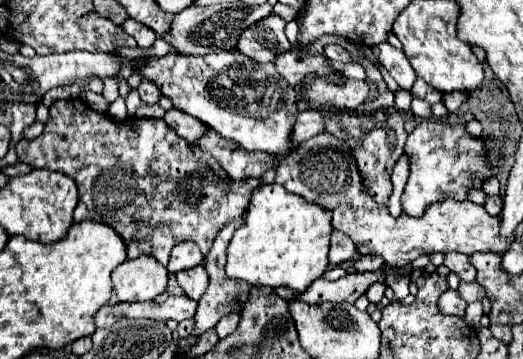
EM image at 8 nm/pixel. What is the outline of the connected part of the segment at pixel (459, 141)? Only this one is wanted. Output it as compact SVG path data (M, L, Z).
M420 121L408 135L406 151L410 155L410 177L402 193L402 209L406 215L422 217L430 203L442 199L464 201L468 189L482 187L482 183L496 175L496 165L502 165L500 155L486 155L488 145L482 137L470 137L464 125L450 125L442 121Z

